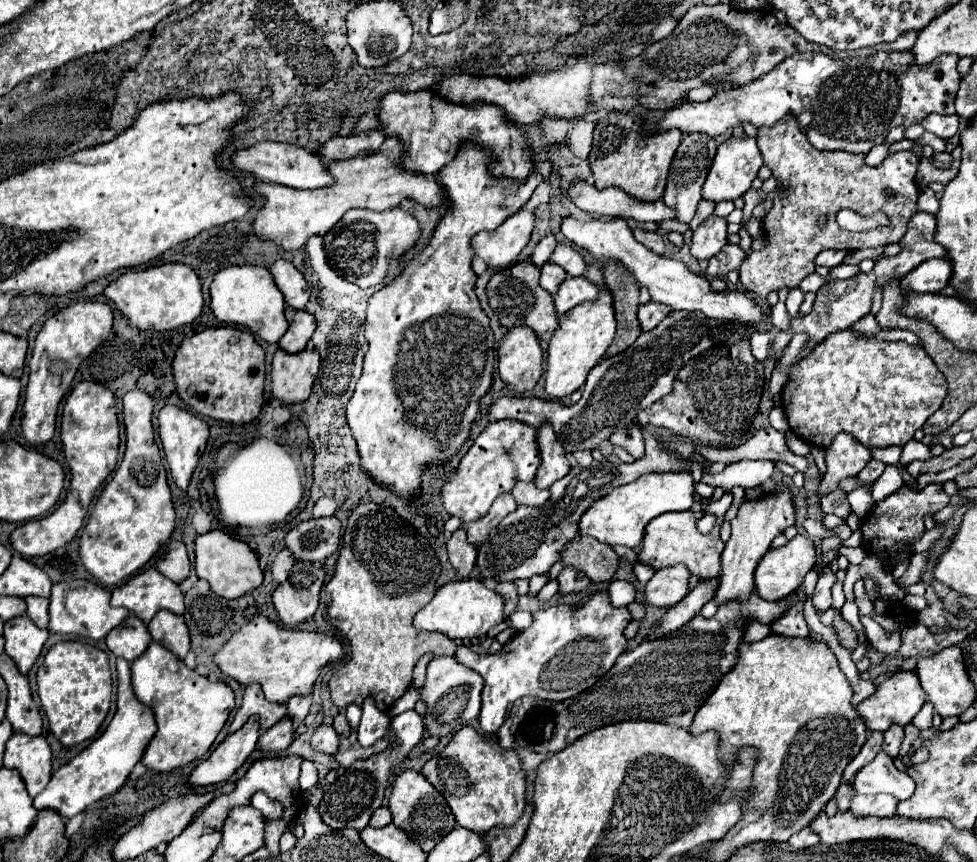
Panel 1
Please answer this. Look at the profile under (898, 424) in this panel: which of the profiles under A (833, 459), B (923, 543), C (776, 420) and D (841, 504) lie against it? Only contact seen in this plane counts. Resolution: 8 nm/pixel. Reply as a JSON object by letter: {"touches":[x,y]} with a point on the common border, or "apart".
{"A":{"touches":[853,437]},"B":"apart","C":{"touches":[786,417]},"D":"apart"}

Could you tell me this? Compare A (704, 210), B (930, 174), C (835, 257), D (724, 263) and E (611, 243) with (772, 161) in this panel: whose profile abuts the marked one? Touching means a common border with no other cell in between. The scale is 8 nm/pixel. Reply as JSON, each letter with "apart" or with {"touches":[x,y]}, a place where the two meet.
{"A":"apart","B":{"touches":[918,165]},"C":{"touches":[825,250]},"D":{"touches":[743,262]},"E":{"touches":[746,293]}}

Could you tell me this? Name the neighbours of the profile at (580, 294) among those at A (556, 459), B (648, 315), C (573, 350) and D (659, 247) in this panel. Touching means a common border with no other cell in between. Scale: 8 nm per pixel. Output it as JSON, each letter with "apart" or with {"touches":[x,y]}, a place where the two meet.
{"A":"apart","B":"apart","C":{"touches":[582,303]},"D":"apart"}

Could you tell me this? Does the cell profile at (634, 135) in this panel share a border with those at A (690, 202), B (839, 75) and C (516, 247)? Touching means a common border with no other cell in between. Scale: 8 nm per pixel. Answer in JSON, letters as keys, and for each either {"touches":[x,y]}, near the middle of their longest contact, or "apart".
{"A":{"touches":[669,166]},"B":{"touches":[663,132]},"C":"apart"}

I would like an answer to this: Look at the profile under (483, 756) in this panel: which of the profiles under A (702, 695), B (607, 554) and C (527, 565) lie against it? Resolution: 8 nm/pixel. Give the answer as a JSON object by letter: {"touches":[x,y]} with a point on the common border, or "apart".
{"A":{"touches":[503,748]},"B":"apart","C":"apart"}

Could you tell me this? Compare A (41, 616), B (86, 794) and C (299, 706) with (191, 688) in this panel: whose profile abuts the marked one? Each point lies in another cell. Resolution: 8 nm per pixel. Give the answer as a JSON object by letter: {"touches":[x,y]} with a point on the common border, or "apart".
{"A":"apart","B":{"touches":[143,705]},"C":"apart"}

